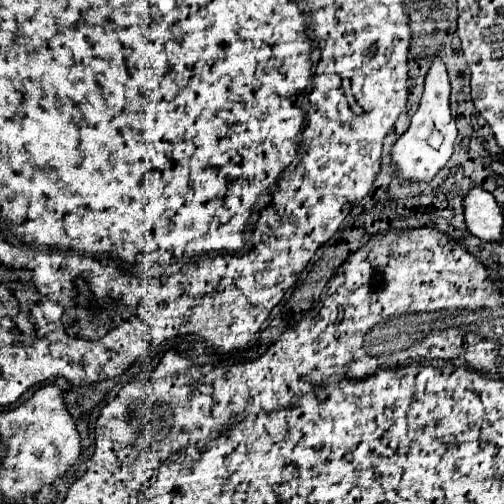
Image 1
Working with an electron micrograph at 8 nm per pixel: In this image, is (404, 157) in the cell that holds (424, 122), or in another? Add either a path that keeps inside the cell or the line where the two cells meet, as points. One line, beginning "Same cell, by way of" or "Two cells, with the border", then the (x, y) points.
Same cell, by way of (411, 138)

